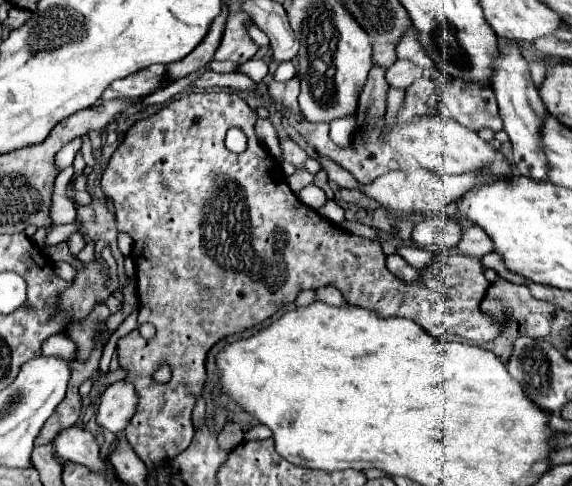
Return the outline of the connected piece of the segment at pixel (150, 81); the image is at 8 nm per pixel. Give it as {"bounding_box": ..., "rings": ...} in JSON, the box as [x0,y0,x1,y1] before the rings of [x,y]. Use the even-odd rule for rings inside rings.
{"bounding_box":[102,65,166,101],"rings":[[[150,65],[150,67],[146,67],[146,71],[138,71],[138,75],[128,75],[126,79],[116,79],[102,93],[102,101],[118,99],[118,97],[140,99],[144,95],[150,95],[160,87],[164,73],[166,73],[164,65]]]}

